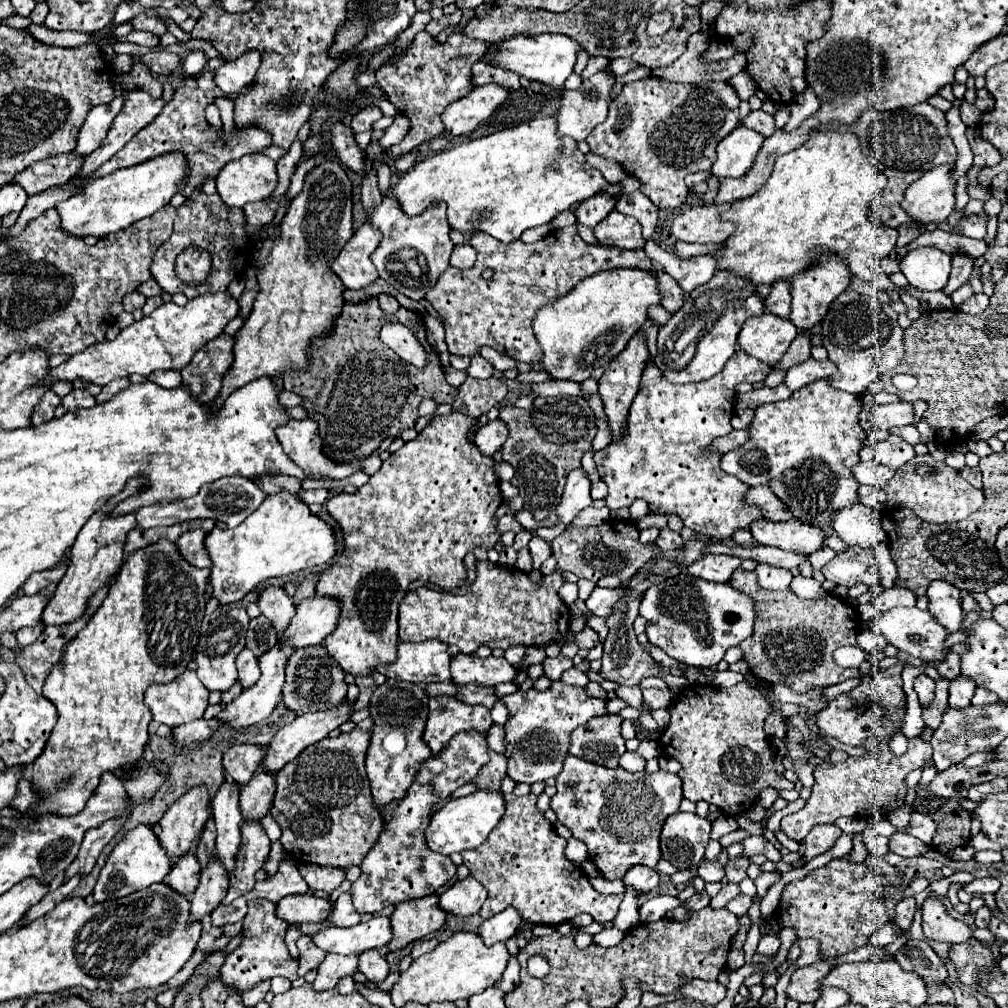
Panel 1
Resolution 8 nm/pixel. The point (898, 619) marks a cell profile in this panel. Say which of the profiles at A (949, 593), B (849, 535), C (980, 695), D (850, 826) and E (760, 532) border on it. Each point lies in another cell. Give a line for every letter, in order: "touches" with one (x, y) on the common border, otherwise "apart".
A: touches (937, 621)
B: apart
C: apart
D: apart
E: apart

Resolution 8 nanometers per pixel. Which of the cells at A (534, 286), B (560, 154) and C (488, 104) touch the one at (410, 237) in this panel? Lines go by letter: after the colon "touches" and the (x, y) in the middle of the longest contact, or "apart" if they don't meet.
A: touches (435, 282)
B: touches (422, 212)
C: apart

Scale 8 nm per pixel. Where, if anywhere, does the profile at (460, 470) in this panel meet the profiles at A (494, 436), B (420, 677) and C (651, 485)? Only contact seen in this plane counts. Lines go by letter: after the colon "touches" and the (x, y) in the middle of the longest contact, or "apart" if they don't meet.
A: touches (479, 450)
B: touches (393, 660)
C: apart

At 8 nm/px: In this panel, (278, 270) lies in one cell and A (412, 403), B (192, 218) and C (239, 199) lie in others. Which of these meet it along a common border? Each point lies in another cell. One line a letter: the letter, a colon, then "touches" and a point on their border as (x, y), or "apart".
A: touches (314, 342)
B: touches (252, 256)
C: apart

